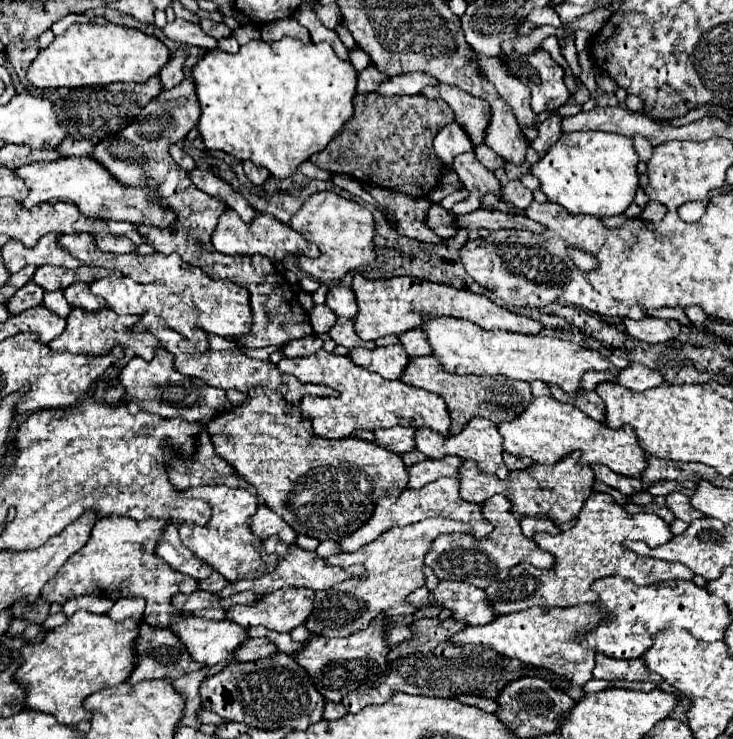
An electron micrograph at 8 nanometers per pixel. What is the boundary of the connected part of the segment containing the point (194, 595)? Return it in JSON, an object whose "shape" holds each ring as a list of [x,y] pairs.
{"shape":[[[191,592],[191,594],[177,594],[173,596],[173,606],[181,606],[181,610],[199,610],[199,608],[213,608],[219,606],[221,598],[217,594],[209,594],[209,592]]]}

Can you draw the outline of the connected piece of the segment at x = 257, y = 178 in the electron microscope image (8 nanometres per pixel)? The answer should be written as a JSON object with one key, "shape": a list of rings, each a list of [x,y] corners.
{"shape":[[[243,162],[243,168],[245,168],[247,178],[257,186],[269,178],[269,170],[265,170],[263,166],[253,166],[253,162]]]}

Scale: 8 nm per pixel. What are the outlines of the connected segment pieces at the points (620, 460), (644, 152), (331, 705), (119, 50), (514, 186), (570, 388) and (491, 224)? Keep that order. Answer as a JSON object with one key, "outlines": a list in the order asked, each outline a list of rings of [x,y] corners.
{"outlines":[[[[553,396],[533,398],[519,418],[497,424],[503,436],[503,448],[515,456],[529,456],[533,462],[557,462],[559,458],[581,450],[585,464],[605,464],[613,472],[623,476],[635,476],[645,468],[645,452],[637,444],[637,436],[631,426],[617,430],[589,418],[585,412],[571,404],[563,404]]],[[[631,138],[633,140],[633,146],[635,146],[635,150],[637,150],[637,154],[639,154],[639,158],[643,160],[643,162],[647,162],[649,158],[651,158],[651,150],[653,150],[653,146],[651,146],[651,142],[647,140],[647,138]]],[[[327,702],[325,704],[325,714],[323,714],[325,720],[335,720],[335,718],[341,718],[345,714],[347,714],[347,710],[345,710],[343,704],[337,704],[337,702]]],[[[73,24],[63,36],[39,52],[29,64],[27,80],[37,88],[79,88],[79,86],[103,86],[111,82],[145,82],[155,76],[169,60],[167,46],[137,28],[125,28],[117,24]]],[[[511,180],[501,186],[503,200],[515,204],[519,210],[525,210],[533,202],[533,192],[527,190],[519,180]]],[[[453,316],[441,318],[425,318],[421,322],[421,330],[429,338],[429,346],[433,350],[433,358],[437,358],[443,370],[455,374],[477,374],[477,376],[495,376],[505,374],[509,378],[533,382],[543,380],[551,384],[559,384],[567,394],[575,394],[579,390],[579,378],[585,370],[613,370],[613,364],[603,358],[595,350],[587,350],[579,344],[565,342],[559,338],[543,338],[543,336],[527,336],[517,332],[503,330],[483,330],[473,322],[459,320]]],[[[479,208],[475,212],[463,214],[463,216],[455,216],[455,226],[457,228],[467,228],[467,230],[477,230],[477,228],[525,228],[525,230],[537,230],[541,232],[543,226],[529,220],[527,216],[521,214],[507,214],[507,212],[499,212],[499,210],[487,210],[487,208]]]]}

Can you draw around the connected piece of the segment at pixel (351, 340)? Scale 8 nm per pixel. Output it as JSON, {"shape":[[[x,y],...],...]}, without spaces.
{"shape":[[[337,318],[337,322],[333,324],[333,330],[329,330],[329,336],[335,344],[339,346],[347,346],[347,348],[371,348],[375,346],[375,342],[365,342],[361,338],[357,338],[355,330],[353,330],[353,322],[349,318]]]}

